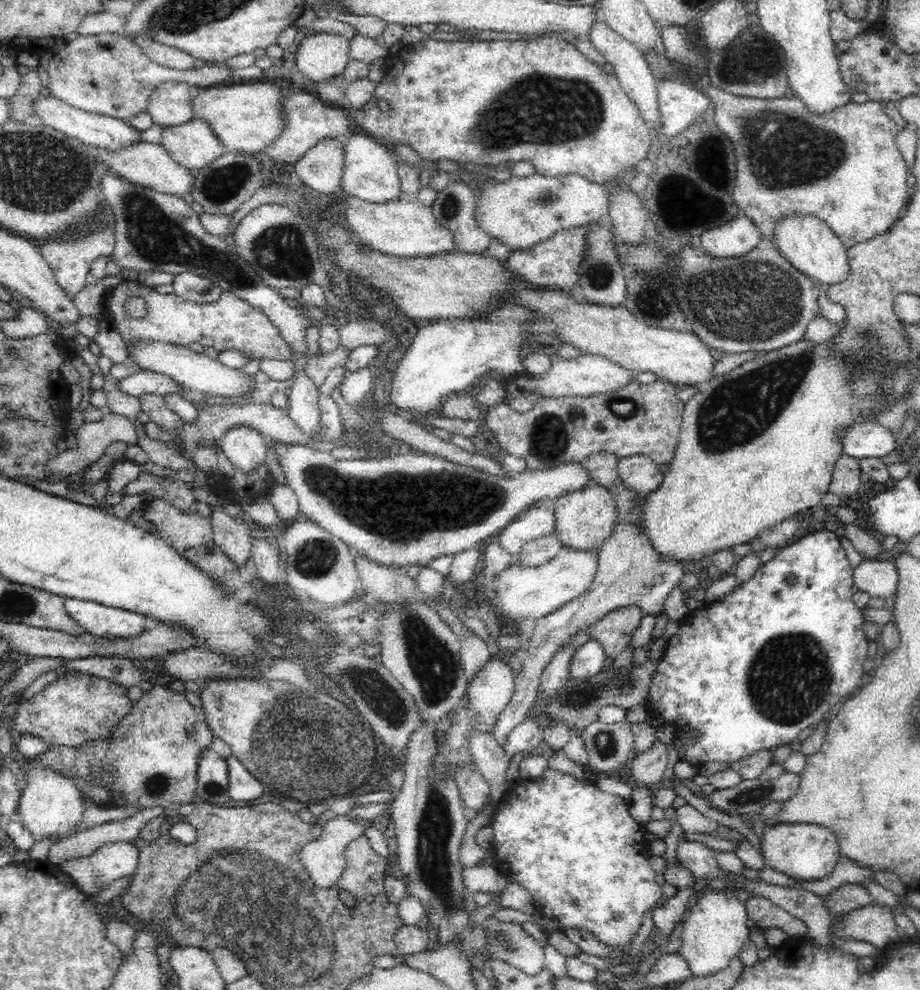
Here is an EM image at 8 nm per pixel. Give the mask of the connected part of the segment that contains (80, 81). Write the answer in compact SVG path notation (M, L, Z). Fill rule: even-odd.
M97 34L96 36L78 35L75 40L67 42L61 49L56 49L52 58L48 61L48 80L50 81L50 94L61 100L68 106L90 114L101 114L129 122L138 116L140 112L148 111L148 100L152 99L154 92L165 83L180 83L198 88L209 87L230 80L230 68L209 67L206 63L200 63L192 70L168 69L160 66L157 62L151 61L142 51L138 44L128 40L124 34Z

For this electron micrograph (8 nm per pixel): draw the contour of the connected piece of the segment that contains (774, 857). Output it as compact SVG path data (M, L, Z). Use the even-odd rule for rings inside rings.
M772 823L763 830L759 853L768 868L785 872L798 881L815 880L828 876L836 866L841 852L833 832L814 823Z

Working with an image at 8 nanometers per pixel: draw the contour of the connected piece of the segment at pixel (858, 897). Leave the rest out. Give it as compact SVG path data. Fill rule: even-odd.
M848 882L822 898L827 900L827 906L834 916L848 913L874 902L864 885Z

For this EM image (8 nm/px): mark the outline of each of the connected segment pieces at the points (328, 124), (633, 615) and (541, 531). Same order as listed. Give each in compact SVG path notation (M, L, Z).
M297 93L290 96L290 98L284 98L282 105L284 105L284 115L286 115L284 134L263 151L277 161L294 165L295 162L298 162L298 159L304 158L306 152L310 148L314 148L318 142L330 140L330 138L334 140L334 138L337 139L340 136L348 138L355 133L354 129L352 129L353 122L351 122L345 109L326 105L322 99L315 95Z
M635 606L620 608L592 623L587 628L587 633L603 648L604 658L612 662L628 646L642 616L641 610Z
M550 502L550 508L546 510L543 508L542 503L533 505L528 508L514 521L508 523L499 533L497 533L497 543L504 552L508 552L508 555L516 560L521 556L519 550L524 544L532 542L542 536L553 534L554 530L554 517L553 510Z

